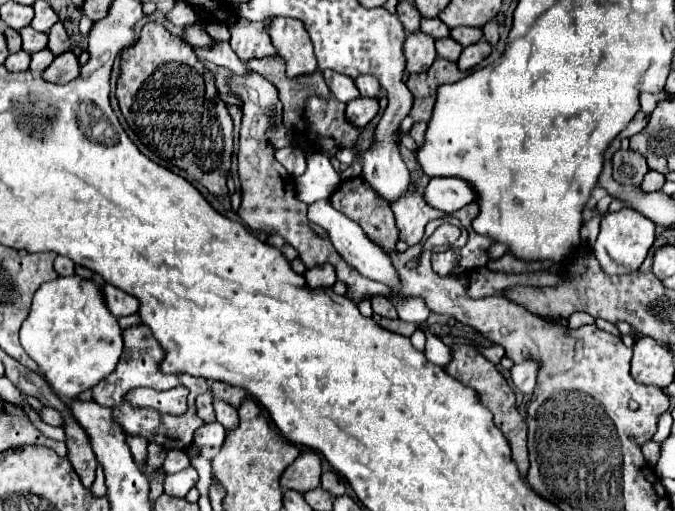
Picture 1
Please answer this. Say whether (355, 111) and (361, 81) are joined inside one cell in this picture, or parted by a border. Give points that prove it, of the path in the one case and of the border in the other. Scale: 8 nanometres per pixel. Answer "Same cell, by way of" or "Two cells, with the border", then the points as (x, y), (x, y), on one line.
Two cells, with the border (360, 97), (378, 98)

